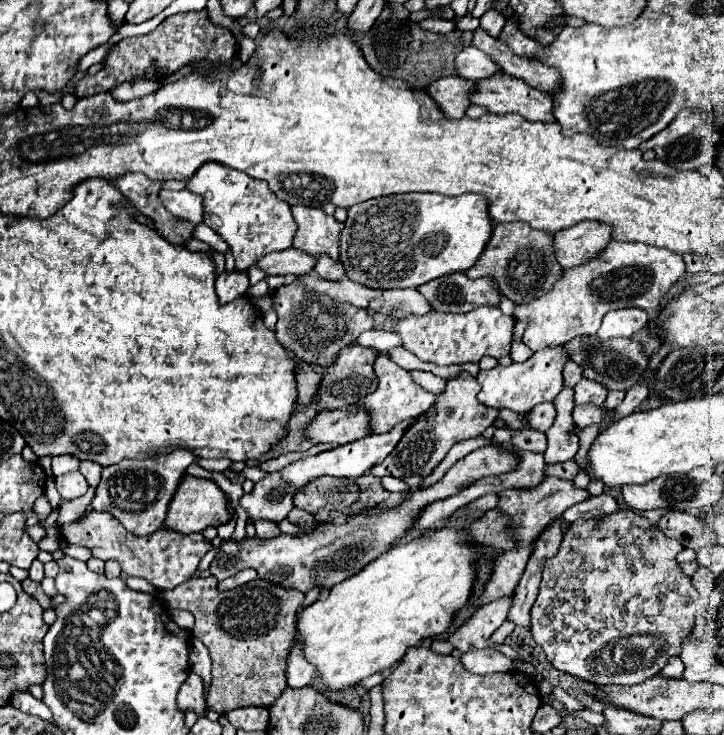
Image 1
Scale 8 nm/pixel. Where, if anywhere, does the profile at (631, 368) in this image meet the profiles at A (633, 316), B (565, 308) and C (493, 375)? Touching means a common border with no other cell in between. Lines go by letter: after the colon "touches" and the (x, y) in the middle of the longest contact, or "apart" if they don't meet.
A: touches (613, 338)
B: touches (579, 336)
C: touches (567, 351)

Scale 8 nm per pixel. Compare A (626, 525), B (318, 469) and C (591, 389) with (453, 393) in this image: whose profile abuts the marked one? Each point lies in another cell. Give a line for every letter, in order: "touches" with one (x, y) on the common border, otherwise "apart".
A: apart
B: touches (395, 446)
C: apart

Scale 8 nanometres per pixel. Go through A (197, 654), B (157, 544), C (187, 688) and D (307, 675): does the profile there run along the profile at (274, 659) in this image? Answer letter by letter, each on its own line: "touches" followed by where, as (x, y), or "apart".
A: touches (210, 658)
B: touches (179, 584)
C: touches (205, 700)
D: touches (285, 663)

